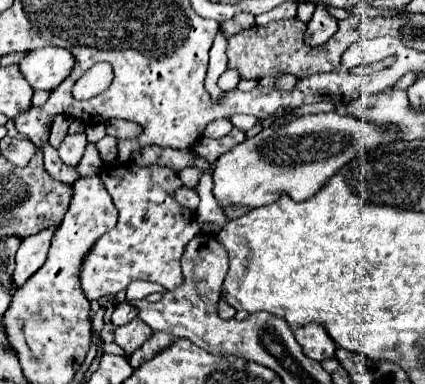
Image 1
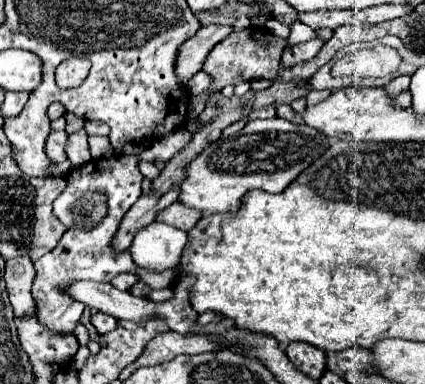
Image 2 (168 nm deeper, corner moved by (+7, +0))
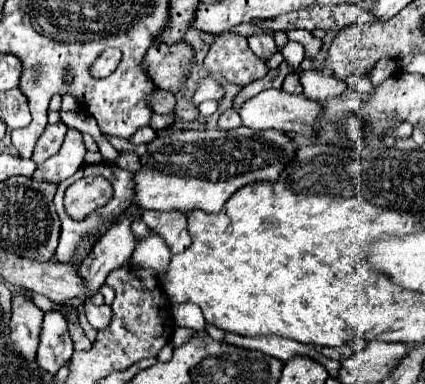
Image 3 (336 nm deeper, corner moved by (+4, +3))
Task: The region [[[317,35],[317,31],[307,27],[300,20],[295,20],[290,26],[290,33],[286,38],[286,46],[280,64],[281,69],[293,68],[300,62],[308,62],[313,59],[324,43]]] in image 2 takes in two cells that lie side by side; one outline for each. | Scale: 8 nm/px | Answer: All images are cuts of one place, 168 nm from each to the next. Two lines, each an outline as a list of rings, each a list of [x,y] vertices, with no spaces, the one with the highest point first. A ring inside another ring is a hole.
[[[295,20],[293,25],[290,26],[290,33],[288,38],[286,38],[285,49],[318,38],[317,35],[317,31],[307,27],[307,25],[303,24],[300,20]]]
[[[315,38],[284,49],[280,64],[281,69],[293,68],[300,62],[308,62],[313,59],[319,53],[319,50],[321,50],[323,43],[323,40]]]

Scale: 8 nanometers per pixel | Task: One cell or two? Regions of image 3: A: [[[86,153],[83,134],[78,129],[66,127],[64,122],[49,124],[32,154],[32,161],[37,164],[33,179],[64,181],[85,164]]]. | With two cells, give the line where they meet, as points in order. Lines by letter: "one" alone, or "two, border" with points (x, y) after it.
A: two, border (68, 127), (58, 150), (37, 165)

